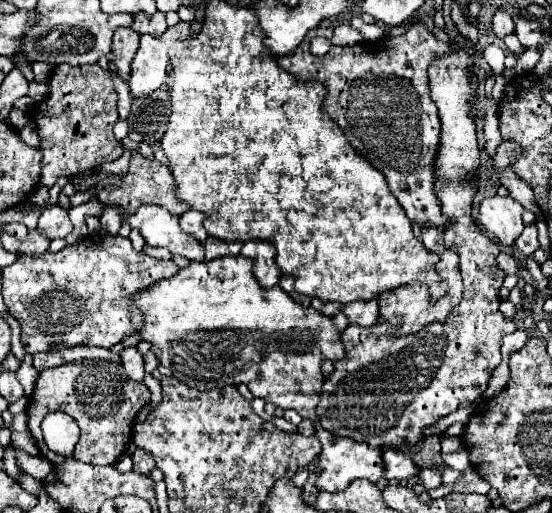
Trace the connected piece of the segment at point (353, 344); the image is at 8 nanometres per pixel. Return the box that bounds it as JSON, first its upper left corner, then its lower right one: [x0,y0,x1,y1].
[318,38,518,448]

